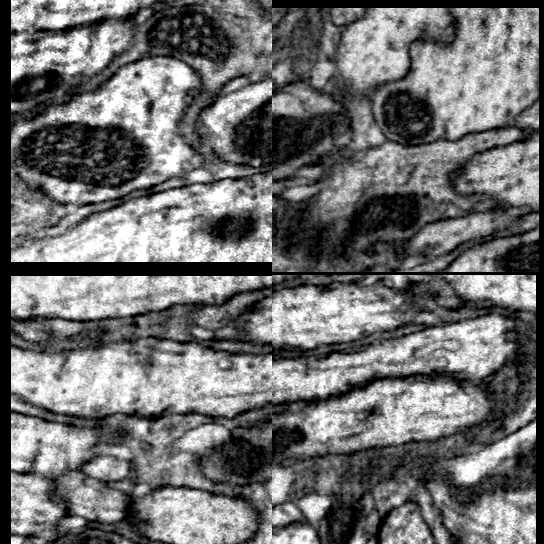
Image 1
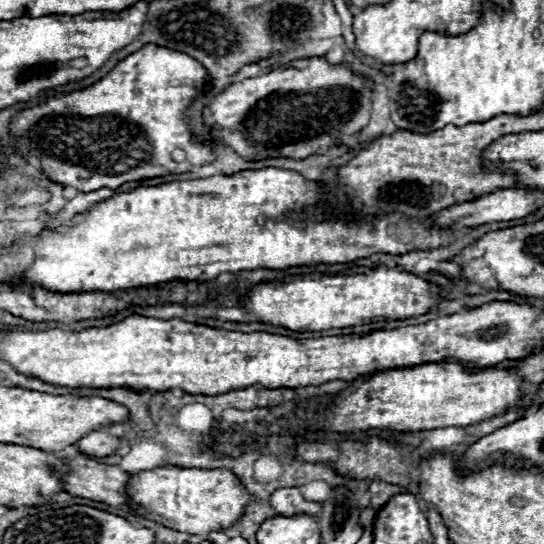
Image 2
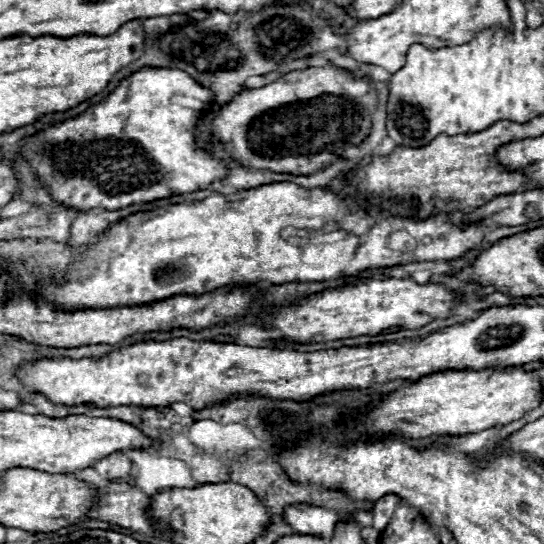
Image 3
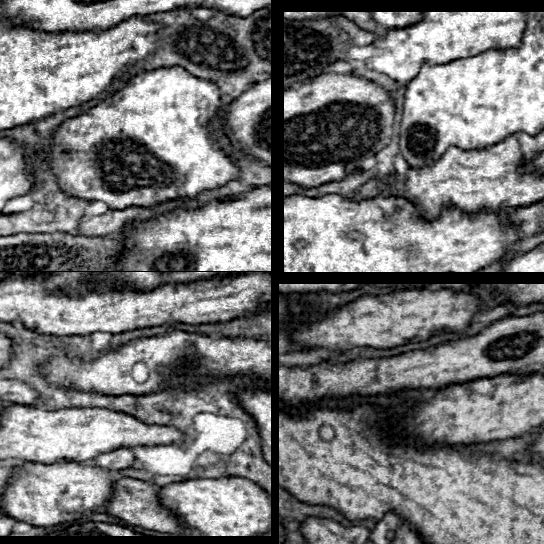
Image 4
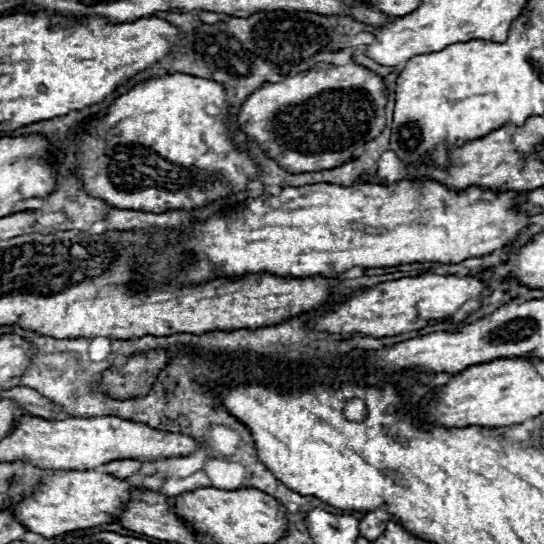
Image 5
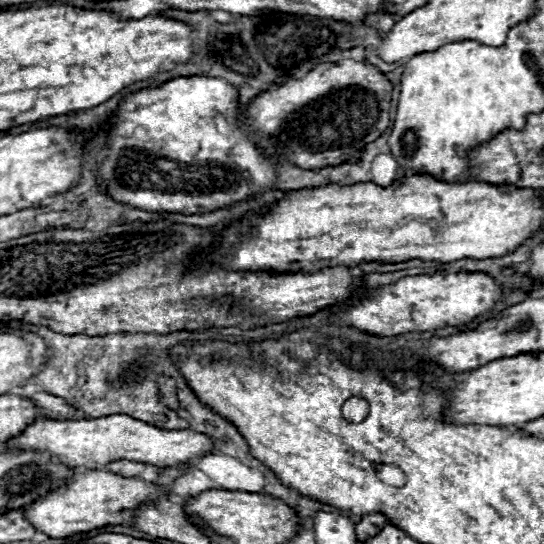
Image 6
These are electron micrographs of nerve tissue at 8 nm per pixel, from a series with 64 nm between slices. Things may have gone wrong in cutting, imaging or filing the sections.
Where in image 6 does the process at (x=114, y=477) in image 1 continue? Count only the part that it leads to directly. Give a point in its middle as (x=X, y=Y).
(x=125, y=468)

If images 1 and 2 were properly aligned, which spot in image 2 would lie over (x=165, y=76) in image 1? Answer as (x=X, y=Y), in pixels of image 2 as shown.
(x=161, y=68)

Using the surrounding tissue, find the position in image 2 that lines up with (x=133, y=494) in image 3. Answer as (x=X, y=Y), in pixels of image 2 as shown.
(x=125, y=474)

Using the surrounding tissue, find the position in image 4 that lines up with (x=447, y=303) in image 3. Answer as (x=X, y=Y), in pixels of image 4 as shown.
(x=453, y=315)

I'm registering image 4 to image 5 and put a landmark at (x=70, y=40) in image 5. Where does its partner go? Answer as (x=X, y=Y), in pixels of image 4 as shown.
(x=68, y=38)

